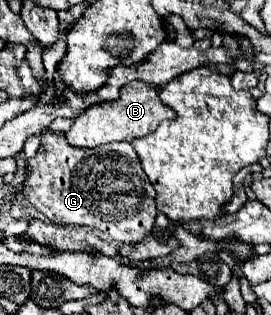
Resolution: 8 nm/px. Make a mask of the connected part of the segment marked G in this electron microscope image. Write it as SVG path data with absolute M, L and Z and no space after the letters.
M44 131L34 159L26 159L26 199L56 225L86 225L118 243L140 241L154 229L156 191L128 141L92 149L68 145L64 133Z

